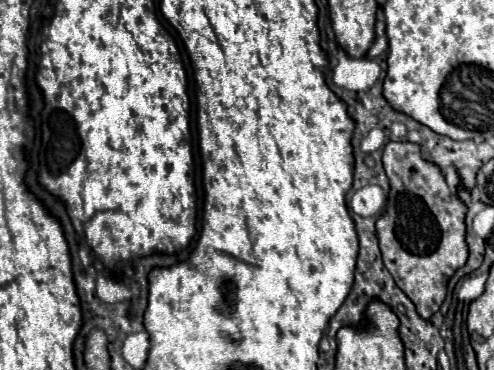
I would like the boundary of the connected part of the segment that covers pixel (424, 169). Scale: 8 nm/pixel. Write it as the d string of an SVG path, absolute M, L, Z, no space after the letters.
M388 142L382 162L390 180L388 204L376 220L384 266L396 286L414 302L420 318L430 320L446 298L448 280L468 258L464 240L466 206L450 194L440 168L422 158L418 144Z

